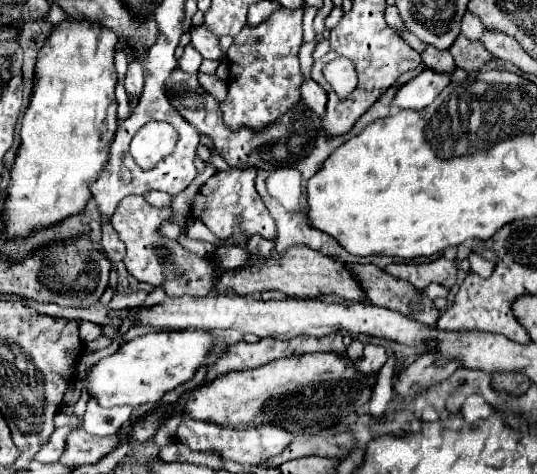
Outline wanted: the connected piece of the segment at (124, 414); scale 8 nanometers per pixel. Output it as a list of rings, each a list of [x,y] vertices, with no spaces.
[[[89,401],[85,419],[83,419],[83,429],[95,437],[109,437],[109,435],[115,435],[127,423],[129,415],[131,415],[129,407],[103,409],[103,407],[97,407],[95,401]]]

